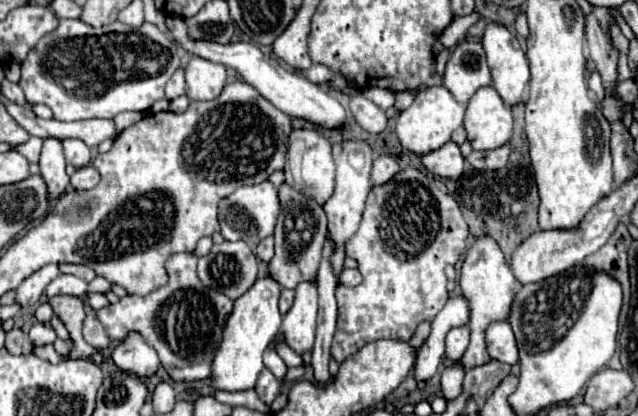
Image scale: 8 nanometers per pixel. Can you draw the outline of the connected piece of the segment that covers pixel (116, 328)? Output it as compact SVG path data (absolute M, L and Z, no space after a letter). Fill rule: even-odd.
M179 253L179 255L173 255L173 257L167 261L167 273L169 273L169 283L167 283L165 287L159 287L157 291L153 291L153 293L149 293L149 295L143 295L143 297L139 297L139 295L125 295L125 297L121 297L117 303L109 303L107 307L103 307L103 309L97 311L97 319L101 321L101 325L105 327L105 331L109 333L109 339L111 339L111 345L109 345L107 351L111 351L111 347L113 347L117 341L121 341L129 331L137 331L137 333L141 333L141 335L147 339L147 343L151 343L151 345L155 347L155 351L159 353L161 365L163 365L165 371L171 375L171 379L181 381L181 383L193 383L193 381L207 379L207 377L211 377L211 361L213 361L215 351L217 351L217 347L219 347L219 343L221 343L221 325L223 325L223 321L225 321L225 319L229 317L229 313L231 313L233 301L231 301L229 297L225 297L223 293L217 293L217 291L213 291L213 289L201 285L201 279L197 277L197 257L195 257L193 253Z

